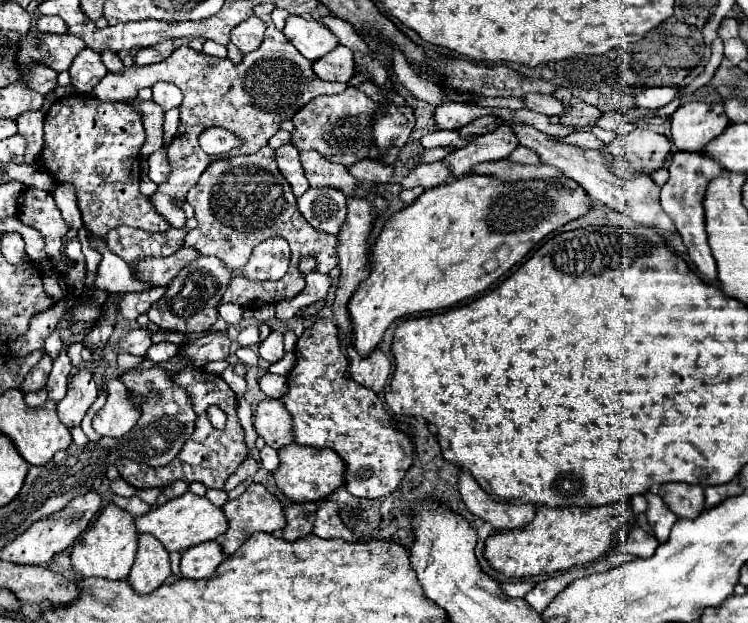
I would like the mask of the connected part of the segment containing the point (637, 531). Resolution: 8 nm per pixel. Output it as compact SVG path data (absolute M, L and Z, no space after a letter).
M634 527L630 533L628 533L628 539L625 540L623 551L628 555L634 555L634 557L640 557L640 559L648 559L656 547L660 545L658 539L650 533L646 533L644 529L640 527Z

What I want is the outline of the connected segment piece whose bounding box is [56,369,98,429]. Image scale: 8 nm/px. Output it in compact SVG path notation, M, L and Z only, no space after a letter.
M80 369L78 375L70 377L68 393L56 407L60 421L68 429L80 425L86 411L92 407L96 399L98 399L98 387L96 381L92 381L92 373L88 369Z

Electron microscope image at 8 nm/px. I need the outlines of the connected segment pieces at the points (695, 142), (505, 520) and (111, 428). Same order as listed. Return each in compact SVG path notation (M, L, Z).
M704 101L680 105L670 121L672 143L678 151L700 151L730 125L724 103Z
M468 471L460 473L460 495L464 505L478 515L480 519L488 521L494 529L518 529L534 519L536 507L524 503L508 503L508 501L494 501L482 487L468 475Z
M118 377L106 381L106 395L106 405L94 415L92 427L102 437L120 439L136 425L140 409L136 409L128 399L128 389Z

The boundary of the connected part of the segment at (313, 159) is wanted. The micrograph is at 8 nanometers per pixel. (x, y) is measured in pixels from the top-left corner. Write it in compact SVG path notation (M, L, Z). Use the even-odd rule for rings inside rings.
M316 151L300 153L300 161L310 187L334 187L340 189L346 197L354 197L358 181L348 173L344 165L330 163Z

